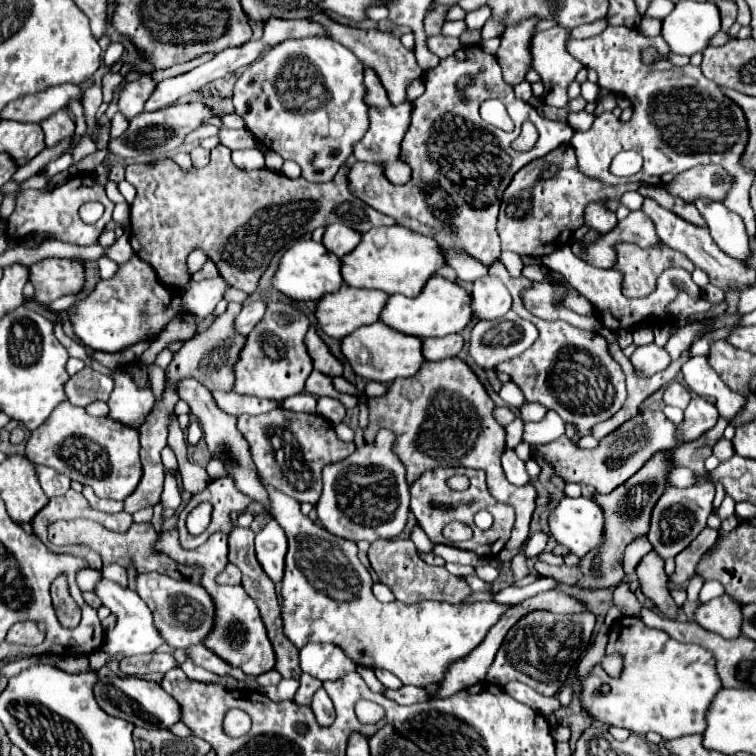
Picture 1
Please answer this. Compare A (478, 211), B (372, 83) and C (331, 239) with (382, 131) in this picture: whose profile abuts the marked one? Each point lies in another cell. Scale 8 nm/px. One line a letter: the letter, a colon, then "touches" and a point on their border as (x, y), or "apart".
A: touches (398, 156)
B: touches (378, 107)
C: apart

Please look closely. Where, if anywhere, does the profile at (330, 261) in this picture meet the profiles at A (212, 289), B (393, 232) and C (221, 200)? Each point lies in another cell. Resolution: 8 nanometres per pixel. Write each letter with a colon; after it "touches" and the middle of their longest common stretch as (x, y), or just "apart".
A: apart
B: touches (340, 271)
C: touches (293, 243)

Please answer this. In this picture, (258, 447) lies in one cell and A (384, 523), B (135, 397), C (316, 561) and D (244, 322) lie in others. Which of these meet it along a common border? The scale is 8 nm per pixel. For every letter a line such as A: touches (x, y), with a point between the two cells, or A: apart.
A: touches (322, 469)
B: apart
C: touches (284, 493)
D: apart

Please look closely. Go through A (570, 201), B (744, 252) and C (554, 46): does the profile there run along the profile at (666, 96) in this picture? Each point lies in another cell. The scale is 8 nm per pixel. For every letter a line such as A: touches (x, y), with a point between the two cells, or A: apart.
A: touches (598, 179)
B: touches (738, 216)
C: touches (572, 55)

